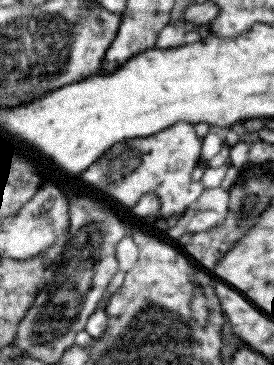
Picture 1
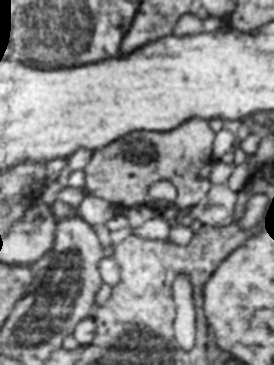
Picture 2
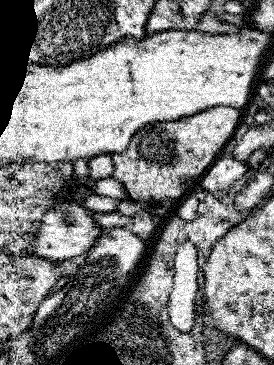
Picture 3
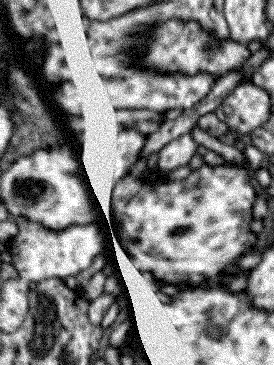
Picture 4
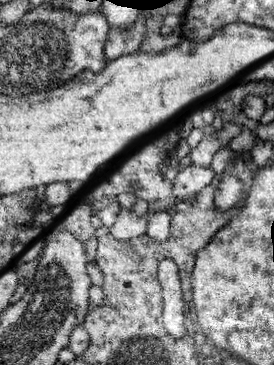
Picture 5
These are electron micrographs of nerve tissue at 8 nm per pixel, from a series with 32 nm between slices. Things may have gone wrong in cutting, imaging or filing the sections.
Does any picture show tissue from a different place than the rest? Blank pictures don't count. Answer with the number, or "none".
4

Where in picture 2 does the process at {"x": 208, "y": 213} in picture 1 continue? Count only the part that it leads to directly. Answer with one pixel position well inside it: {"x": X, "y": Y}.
{"x": 218, "y": 210}

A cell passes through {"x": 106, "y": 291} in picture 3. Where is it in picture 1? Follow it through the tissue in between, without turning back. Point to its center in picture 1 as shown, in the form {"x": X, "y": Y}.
{"x": 60, "y": 312}

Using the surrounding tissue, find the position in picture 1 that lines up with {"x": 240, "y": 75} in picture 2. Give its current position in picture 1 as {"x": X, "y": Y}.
{"x": 224, "y": 82}

